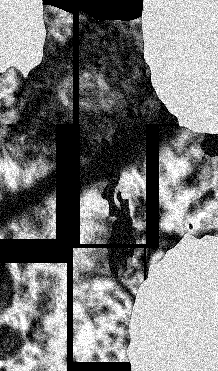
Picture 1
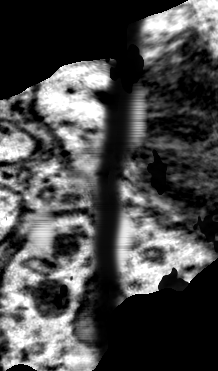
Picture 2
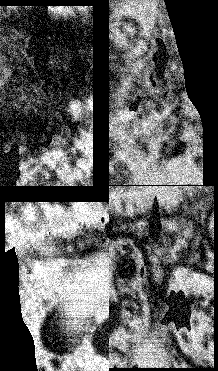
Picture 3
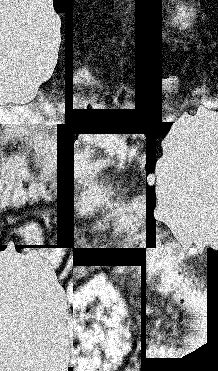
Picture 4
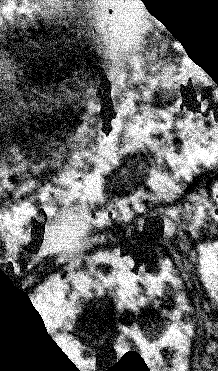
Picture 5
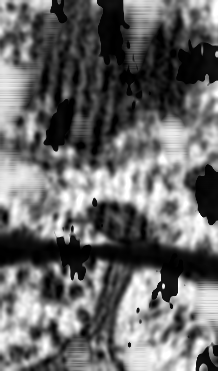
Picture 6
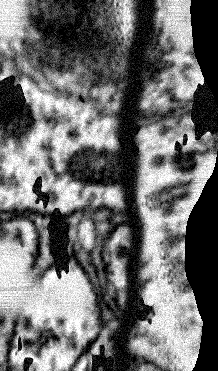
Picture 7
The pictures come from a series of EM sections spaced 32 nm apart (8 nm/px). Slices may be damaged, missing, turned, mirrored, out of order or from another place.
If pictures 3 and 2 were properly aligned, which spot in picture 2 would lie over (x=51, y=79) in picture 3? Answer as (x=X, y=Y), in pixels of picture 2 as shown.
(x=170, y=129)

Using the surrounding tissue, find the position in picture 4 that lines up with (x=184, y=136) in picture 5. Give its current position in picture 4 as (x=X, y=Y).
(x=22, y=166)

